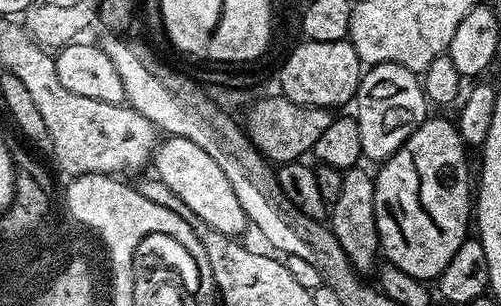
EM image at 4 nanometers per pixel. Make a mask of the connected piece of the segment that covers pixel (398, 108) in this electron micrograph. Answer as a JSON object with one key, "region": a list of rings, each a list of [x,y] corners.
{"region":[[[399,63],[368,66],[361,74],[361,85],[357,89],[355,98],[356,105],[355,120],[359,127],[361,152],[366,158],[370,157],[371,160],[377,161],[376,163],[384,163],[391,155],[395,155],[395,151],[399,151],[399,147],[403,147],[403,143],[407,143],[412,133],[427,119],[427,112],[425,113],[427,98],[422,82],[418,74],[412,73]]]}

